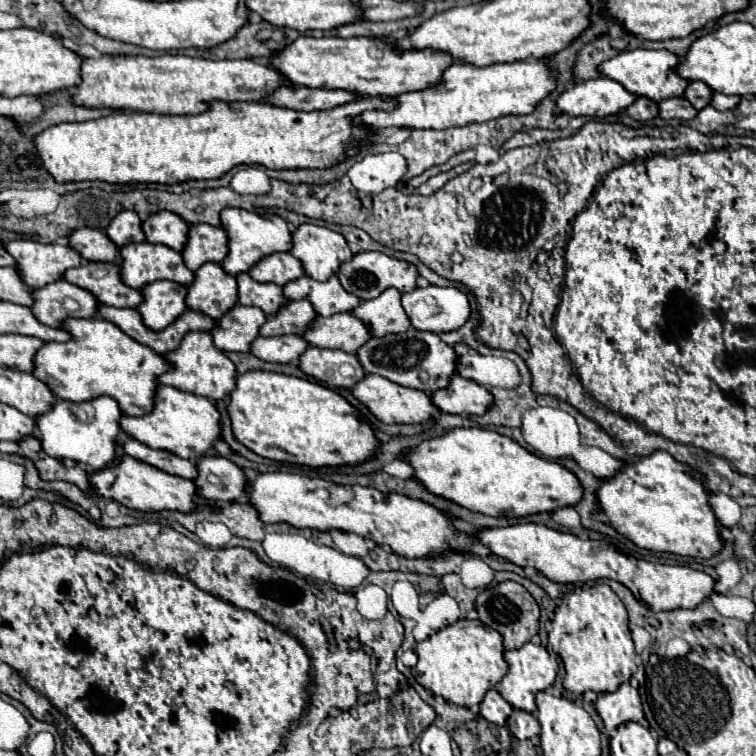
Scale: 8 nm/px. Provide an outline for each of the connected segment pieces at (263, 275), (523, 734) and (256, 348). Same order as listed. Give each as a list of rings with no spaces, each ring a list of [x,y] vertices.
[[[273,253],[265,259],[261,259],[249,275],[259,283],[275,283],[275,285],[287,285],[291,281],[297,281],[305,275],[303,265],[297,257],[291,253]]]
[[[513,709],[511,717],[507,719],[507,727],[517,739],[535,739],[541,731],[535,715],[521,709]]]
[[[257,337],[251,353],[269,363],[299,363],[301,355],[309,349],[303,337]]]

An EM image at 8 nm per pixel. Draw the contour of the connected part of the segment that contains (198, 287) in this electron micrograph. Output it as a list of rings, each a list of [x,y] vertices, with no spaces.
[[[205,263],[195,271],[187,305],[215,319],[225,317],[237,305],[237,279],[225,273],[219,263]]]

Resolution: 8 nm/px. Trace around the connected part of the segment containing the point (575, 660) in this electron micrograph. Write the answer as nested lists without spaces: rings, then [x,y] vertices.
[[[595,585],[567,593],[555,609],[549,645],[563,659],[567,671],[563,687],[573,693],[615,691],[638,669],[627,611],[609,585]]]

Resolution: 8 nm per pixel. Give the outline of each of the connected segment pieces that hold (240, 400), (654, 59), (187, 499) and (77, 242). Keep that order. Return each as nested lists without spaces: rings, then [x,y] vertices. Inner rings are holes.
[[[269,371],[239,375],[227,411],[237,441],[273,461],[309,467],[357,465],[373,459],[381,447],[375,427],[363,421],[347,399],[325,385],[291,375]]]
[[[635,49],[635,51],[623,51],[617,57],[605,61],[601,65],[601,71],[605,77],[615,79],[627,91],[631,91],[639,97],[663,101],[663,99],[671,99],[671,97],[683,97],[683,93],[687,89],[687,81],[677,73],[677,65],[679,65],[679,57],[667,49],[661,49],[661,51]]]
[[[123,455],[123,461],[117,465],[113,463],[111,467],[105,467],[97,473],[89,475],[91,485],[97,489],[99,495],[115,499],[117,503],[129,507],[129,509],[137,509],[143,513],[151,513],[151,511],[181,511],[181,513],[193,513],[197,509],[197,487],[193,481],[177,477],[177,475],[169,475],[149,463],[143,463],[139,459],[133,459],[129,455]]]
[[[93,227],[77,229],[77,233],[71,233],[69,241],[71,247],[87,261],[103,261],[103,263],[121,261],[121,247],[117,247],[107,237],[107,233],[99,229]]]

